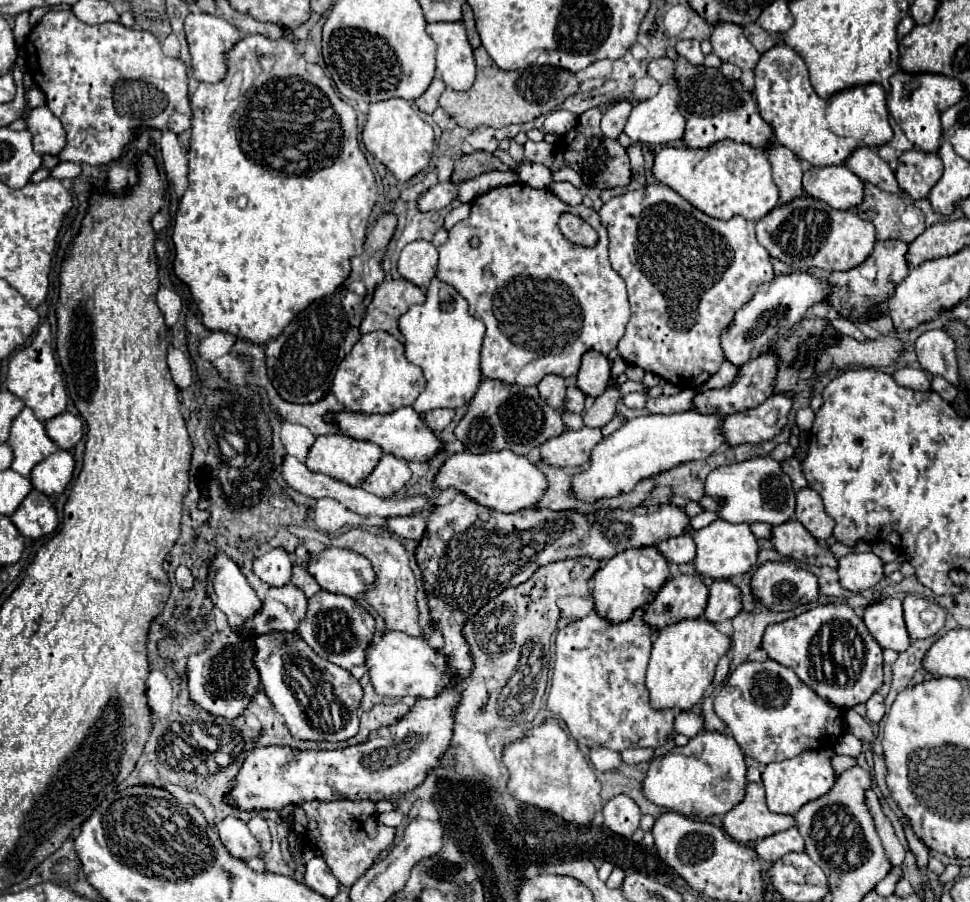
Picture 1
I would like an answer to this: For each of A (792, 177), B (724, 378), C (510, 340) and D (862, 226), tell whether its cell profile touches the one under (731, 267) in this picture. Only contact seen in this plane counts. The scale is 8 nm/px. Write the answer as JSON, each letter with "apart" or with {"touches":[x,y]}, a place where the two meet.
{"A":"apart","B":{"touches":[716,371]},"C":{"touches":[618,274]},"D":{"touches":[759,242]}}

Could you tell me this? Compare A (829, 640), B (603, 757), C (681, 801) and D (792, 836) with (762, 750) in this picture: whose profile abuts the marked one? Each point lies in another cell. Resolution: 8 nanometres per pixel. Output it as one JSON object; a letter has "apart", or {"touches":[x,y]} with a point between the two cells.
{"A":{"touches":[806,684]},"B":"apart","C":{"touches":[737,744]},"D":"apart"}

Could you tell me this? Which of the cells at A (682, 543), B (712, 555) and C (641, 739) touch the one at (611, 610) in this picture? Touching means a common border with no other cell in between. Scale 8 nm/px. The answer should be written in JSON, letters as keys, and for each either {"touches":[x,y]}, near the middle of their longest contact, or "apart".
{"A":{"touches":[661,554]},"B":"apart","C":{"touches":[620,621]}}

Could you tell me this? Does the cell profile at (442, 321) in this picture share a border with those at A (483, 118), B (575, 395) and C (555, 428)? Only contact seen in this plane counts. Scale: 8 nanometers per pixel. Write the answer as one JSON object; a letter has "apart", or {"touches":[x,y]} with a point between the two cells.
{"A":"apart","B":"apart","C":{"touches":[474,393]}}

